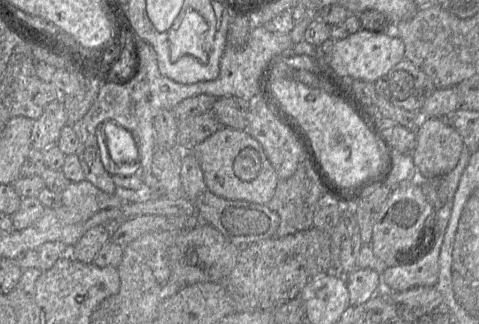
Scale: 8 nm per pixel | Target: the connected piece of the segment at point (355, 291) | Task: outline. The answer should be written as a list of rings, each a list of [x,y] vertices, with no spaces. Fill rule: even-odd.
[[[358,268],[344,276],[349,291],[351,306],[367,302],[375,294],[386,289],[382,285],[382,276],[372,269]]]

